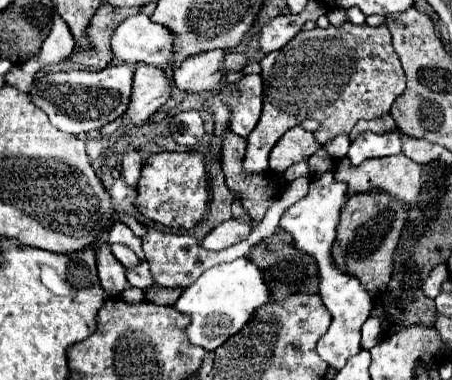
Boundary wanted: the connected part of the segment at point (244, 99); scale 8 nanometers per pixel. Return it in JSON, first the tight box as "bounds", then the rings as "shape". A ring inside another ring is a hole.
{"bounds":[227,75,263,137],"shape":[[[245,75],[239,79],[235,93],[229,97],[227,105],[231,107],[231,131],[247,137],[259,121],[261,115],[261,97],[263,97],[263,83],[261,75]]]}

